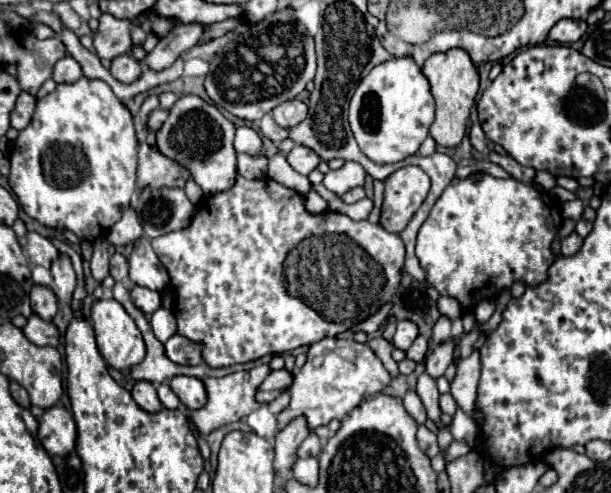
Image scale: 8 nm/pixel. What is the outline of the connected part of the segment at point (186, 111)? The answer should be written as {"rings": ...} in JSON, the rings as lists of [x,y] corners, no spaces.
{"rings":[[[180,96],[168,112],[168,120],[156,136],[160,152],[190,168],[194,180],[202,186],[204,196],[226,190],[236,176],[236,172],[228,172],[228,142],[234,140],[234,124],[214,104],[208,104],[198,96]]]}

